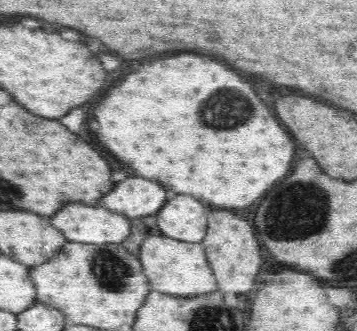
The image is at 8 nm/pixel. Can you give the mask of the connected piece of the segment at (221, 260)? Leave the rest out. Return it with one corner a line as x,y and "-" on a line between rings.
213,211
207,215
209,223
205,237
203,237
203,248
213,275
219,283
221,291
233,291
233,293
247,293
255,285
255,277
261,269
261,251
259,241
255,237
255,231
251,223
239,215
233,215
231,211

